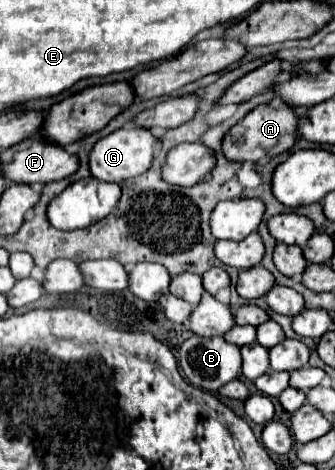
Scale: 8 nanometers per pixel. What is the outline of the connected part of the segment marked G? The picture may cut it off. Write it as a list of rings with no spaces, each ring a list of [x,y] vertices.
[[[132,125],[116,129],[114,133],[96,141],[96,145],[92,147],[92,151],[88,155],[90,175],[100,181],[108,181],[108,183],[122,183],[126,179],[138,177],[140,173],[148,171],[148,167],[152,163],[152,153],[154,153],[156,141],[158,139],[152,137],[148,129],[140,129],[140,127],[132,127]]]

